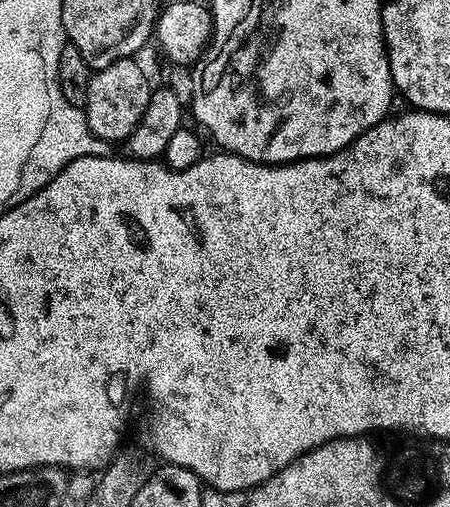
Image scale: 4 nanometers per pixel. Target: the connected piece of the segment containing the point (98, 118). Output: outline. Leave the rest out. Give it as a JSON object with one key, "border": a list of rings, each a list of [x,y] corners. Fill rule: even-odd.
{"border":[[[136,58],[120,59],[111,65],[94,70],[91,77],[91,85],[87,89],[87,101],[84,105],[85,120],[89,122],[89,131],[97,139],[105,139],[111,145],[124,144],[129,135],[137,128],[143,113],[149,104],[151,94],[151,82],[145,76],[143,68],[137,64]]]}

